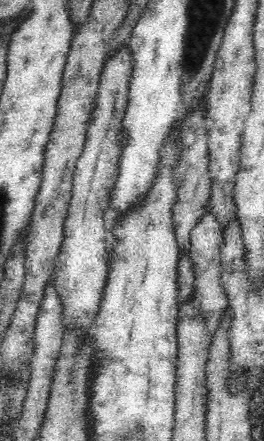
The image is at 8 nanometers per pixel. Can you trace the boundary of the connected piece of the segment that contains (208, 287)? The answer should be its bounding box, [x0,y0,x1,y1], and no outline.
[190,209,228,334]

